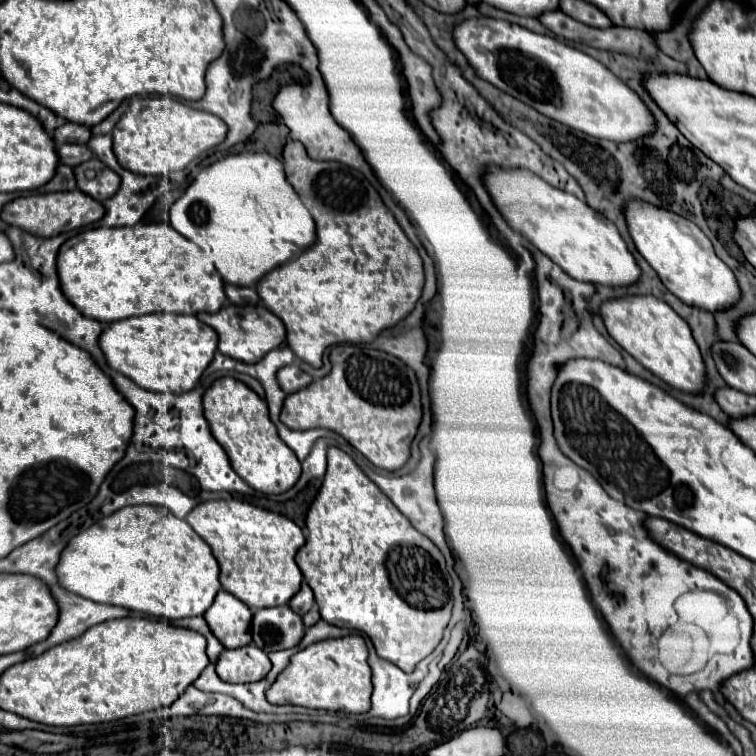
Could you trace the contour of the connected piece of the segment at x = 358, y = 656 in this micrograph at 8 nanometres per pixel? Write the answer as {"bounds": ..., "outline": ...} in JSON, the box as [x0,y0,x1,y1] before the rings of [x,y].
{"bounds":[266,634,372,714],"outline":[[[352,634],[336,640],[316,642],[292,656],[290,666],[266,692],[272,704],[296,704],[306,708],[364,714],[370,710],[372,670],[368,666],[368,648],[362,636]]]}

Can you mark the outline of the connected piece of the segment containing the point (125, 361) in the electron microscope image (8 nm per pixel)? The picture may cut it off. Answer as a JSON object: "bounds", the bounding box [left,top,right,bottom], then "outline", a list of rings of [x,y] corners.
{"bounds":[100,314,218,392],"outline":[[[144,314],[108,324],[100,336],[100,348],[108,364],[128,376],[144,390],[152,392],[184,392],[192,390],[214,360],[218,334],[196,316],[186,314]]]}

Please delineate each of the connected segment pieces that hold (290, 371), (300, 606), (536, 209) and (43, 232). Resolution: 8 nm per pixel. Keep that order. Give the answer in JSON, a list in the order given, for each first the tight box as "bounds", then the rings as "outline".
[{"bounds":[278,366,312,394],"outline":[[[286,366],[278,372],[278,382],[286,394],[292,394],[296,390],[302,390],[306,384],[310,384],[312,376],[300,370],[298,366]]]},{"bounds":[288,582,314,616],"outline":[[[304,582],[302,588],[300,588],[300,592],[290,600],[288,606],[294,608],[294,612],[300,612],[302,616],[304,616],[306,612],[310,612],[312,606],[314,606],[314,592],[312,592],[312,588]]]},{"bounds":[486,172,642,288],"outline":[[[494,172],[494,176],[486,176],[486,188],[508,224],[546,256],[552,256],[572,278],[610,288],[632,286],[640,280],[642,270],[618,228],[576,196],[538,180],[532,172]]]},{"bounds":[2,190,106,236],"outline":[[[70,190],[70,192],[48,192],[48,194],[30,194],[30,196],[20,196],[6,204],[2,210],[2,220],[6,220],[12,226],[18,226],[30,234],[36,236],[58,236],[62,232],[78,230],[82,226],[90,226],[106,214],[104,206],[84,194],[82,190]]]}]

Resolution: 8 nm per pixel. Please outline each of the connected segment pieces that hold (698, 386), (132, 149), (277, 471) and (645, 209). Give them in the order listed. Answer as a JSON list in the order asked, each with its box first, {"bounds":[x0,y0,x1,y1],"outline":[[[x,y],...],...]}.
[{"bounds":[600,296,708,392],"outline":[[[626,296],[604,302],[600,312],[610,336],[646,370],[680,392],[704,392],[708,378],[700,348],[692,338],[690,326],[668,304],[654,296]]]},{"bounds":[112,96,228,174],"outline":[[[152,96],[142,98],[130,106],[128,114],[120,118],[112,136],[114,152],[118,162],[138,174],[168,174],[184,170],[188,162],[200,156],[204,150],[220,144],[226,138],[228,126],[214,114],[190,108],[172,96]]]},{"bounds":[204,378,302,494],"outline":[[[236,378],[216,380],[204,394],[204,414],[210,422],[214,438],[228,452],[232,468],[254,490],[262,494],[282,494],[298,482],[302,474],[300,460],[278,436],[266,402],[244,382]]]},{"bounds":[626,204,742,314],"outline":[[[630,204],[626,220],[638,252],[658,272],[662,284],[682,302],[714,314],[732,308],[742,298],[736,274],[716,256],[712,242],[694,222],[674,212],[650,208],[650,204]]]}]

